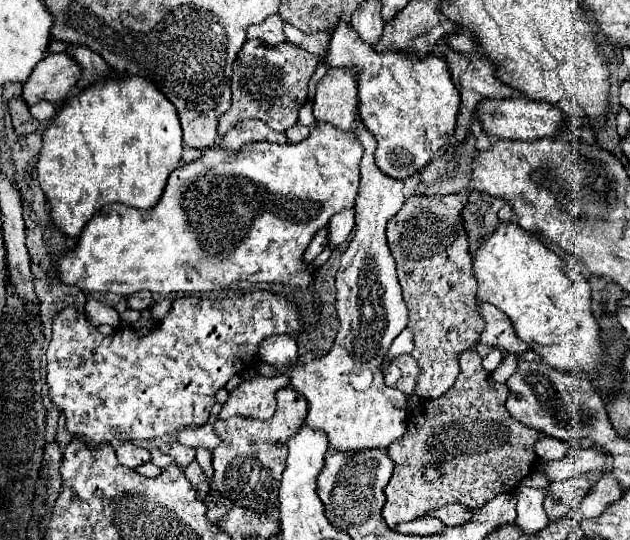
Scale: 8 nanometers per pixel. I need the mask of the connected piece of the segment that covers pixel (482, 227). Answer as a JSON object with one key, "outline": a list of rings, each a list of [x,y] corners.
{"outline":[[[472,191],[468,195],[468,203],[462,211],[462,221],[468,231],[470,251],[474,251],[482,243],[482,239],[486,235],[490,235],[494,231],[494,227],[498,227],[498,223],[500,223],[498,211],[504,203],[506,203],[504,199],[484,195],[480,191]]]}

